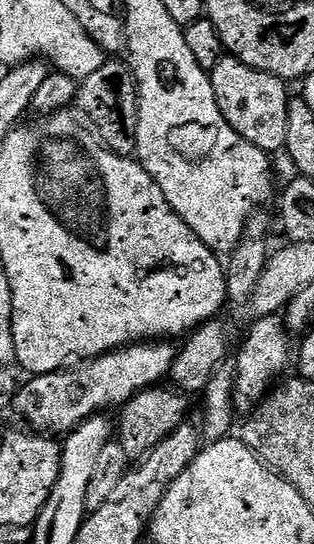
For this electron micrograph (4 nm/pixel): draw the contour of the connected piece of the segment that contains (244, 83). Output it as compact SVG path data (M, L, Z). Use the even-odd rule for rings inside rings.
M229 54L222 55L209 74L220 114L224 114L228 126L232 126L240 138L252 142L252 146L268 154L281 153L288 138L288 110L292 99L291 93L286 93L287 81L256 70Z

